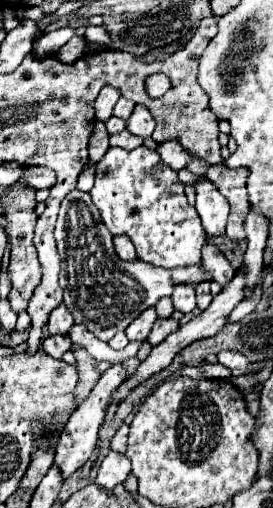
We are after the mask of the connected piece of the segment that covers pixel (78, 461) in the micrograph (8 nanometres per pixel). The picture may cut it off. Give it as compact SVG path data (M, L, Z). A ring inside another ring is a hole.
M115 362L111 364L109 370L105 370L101 374L101 378L97 380L97 384L93 386L93 392L89 392L89 396L79 404L79 408L71 414L61 438L59 438L59 444L57 444L57 450L55 450L55 464L61 468L61 474L63 478L69 478L77 468L81 468L81 464L85 464L85 460L89 460L93 448L95 448L95 442L97 442L97 430L105 418L105 408L109 406L109 400L113 398L113 392L117 390L117 386L127 378L127 370L125 370L125 364L123 362Z

